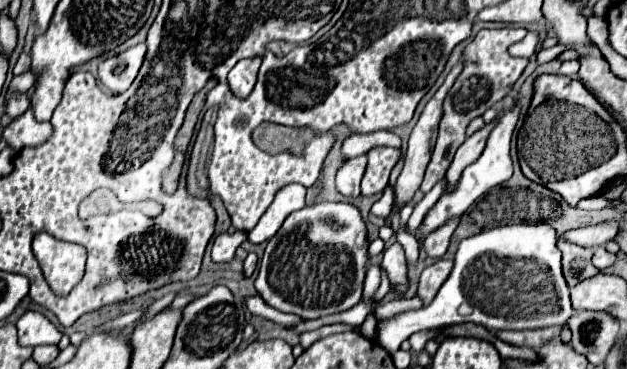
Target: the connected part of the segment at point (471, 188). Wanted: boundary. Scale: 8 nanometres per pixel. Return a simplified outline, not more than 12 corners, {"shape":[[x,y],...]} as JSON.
{"shape":[[514,99],[490,131],[478,161],[428,211],[420,231],[460,217],[480,195],[512,177]]}

